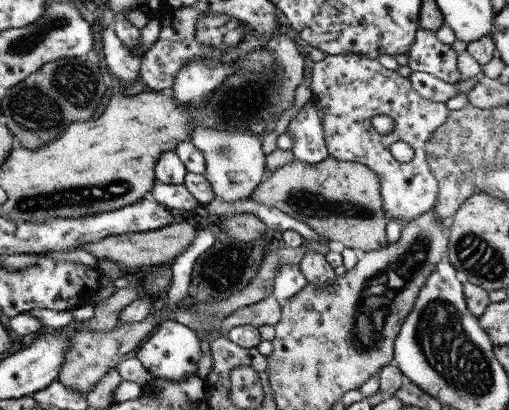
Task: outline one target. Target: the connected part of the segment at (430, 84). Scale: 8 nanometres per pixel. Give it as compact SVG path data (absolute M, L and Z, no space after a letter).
M413 72L409 79L420 97L436 103L446 103L457 94L468 93L478 83L478 79L469 79L450 84L426 72Z

